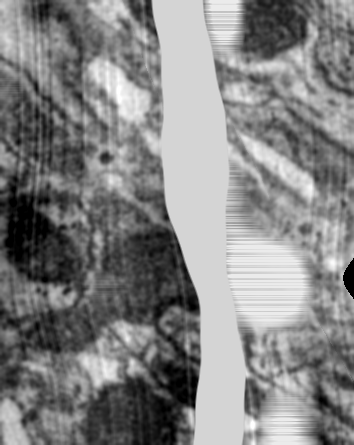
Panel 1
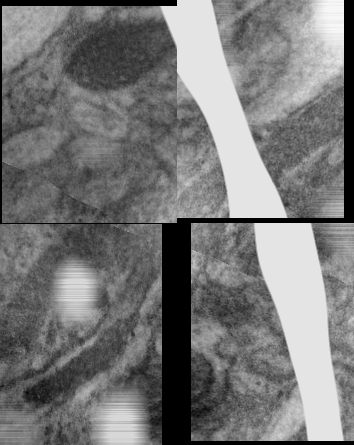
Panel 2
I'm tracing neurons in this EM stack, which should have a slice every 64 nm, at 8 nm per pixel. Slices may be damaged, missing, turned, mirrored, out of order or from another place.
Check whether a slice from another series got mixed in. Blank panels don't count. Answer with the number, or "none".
none

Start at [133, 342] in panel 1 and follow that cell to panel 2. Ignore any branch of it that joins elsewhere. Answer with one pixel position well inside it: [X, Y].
[153, 297]

